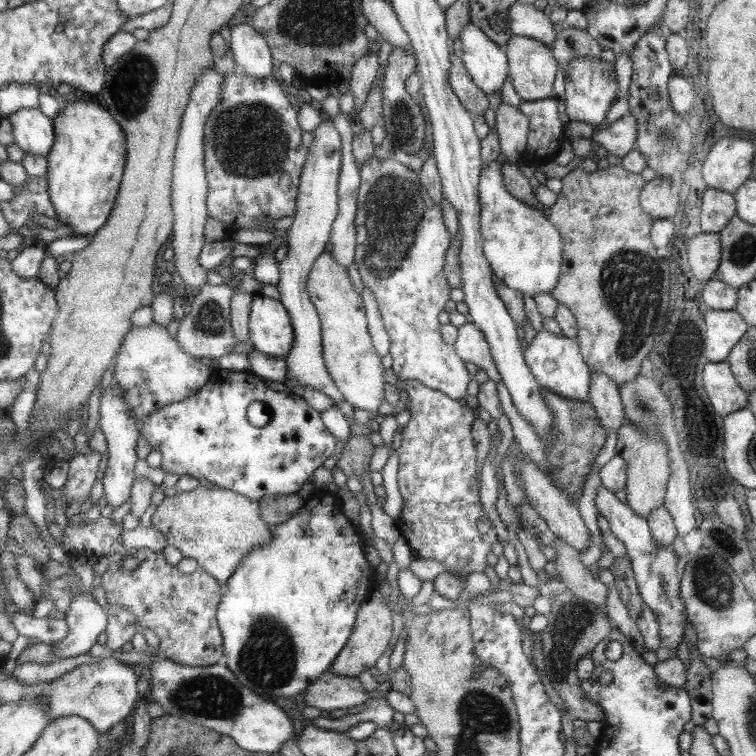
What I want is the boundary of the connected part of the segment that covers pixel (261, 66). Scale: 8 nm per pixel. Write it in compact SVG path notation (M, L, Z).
M238 21L231 28L230 48L237 69L256 78L271 76L274 62L268 41L253 26Z

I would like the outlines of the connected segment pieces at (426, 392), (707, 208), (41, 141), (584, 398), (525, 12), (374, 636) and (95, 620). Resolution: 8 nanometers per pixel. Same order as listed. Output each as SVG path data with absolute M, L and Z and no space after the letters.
M416 380L406 381L404 390L410 397L411 418L403 427L400 448L397 450L399 454L397 479L400 493L404 498L404 505L397 520L401 536L408 540L414 555L437 560L444 564L446 571L451 573L458 571L460 572L458 576L461 577L466 577L472 572L484 572L488 566L486 558L498 536L493 526L486 534L480 534L478 528L474 528L478 520L486 516L478 494L478 466L476 466L478 454L470 434L474 412L472 408L462 406L457 399L452 400L441 391L432 390Z
M708 188L701 206L701 230L704 233L720 232L737 213L737 202L732 193Z
M40 107L22 108L9 117L16 143L26 153L48 157L56 144L55 120Z
M541 329L525 350L526 364L533 370L534 378L537 378L542 388L573 403L590 402L590 382L593 381L593 374L576 339Z
M514 2L509 12L510 30L514 35L537 39L547 45L551 45L557 35L552 24L543 10L538 10L533 4Z
M376 589L370 593L370 598L361 604L357 610L357 622L354 625L353 635L348 644L338 653L336 660L332 664L332 671L341 677L358 677L365 670L373 670L376 660L384 654L388 648L388 642L392 638L392 614L390 614L386 598Z
M92 590L74 597L65 616L70 624L70 635L62 643L53 645L55 656L52 662L89 653L108 624L108 616L94 599Z

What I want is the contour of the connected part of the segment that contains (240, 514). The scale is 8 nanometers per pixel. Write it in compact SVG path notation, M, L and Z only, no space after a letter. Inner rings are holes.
M214 484L199 485L192 492L178 491L178 494L172 498L165 497L152 515L151 522L151 526L166 537L166 544L176 546L184 557L196 560L200 568L209 572L220 582L227 582L236 572L237 566L241 564L244 557L256 545L271 541L272 534L269 524L261 518L258 501L253 501L228 488L220 488Z

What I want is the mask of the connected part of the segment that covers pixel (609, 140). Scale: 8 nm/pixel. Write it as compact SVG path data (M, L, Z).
M626 113L612 124L596 129L590 138L620 159L626 157L637 142L638 120L633 114Z

